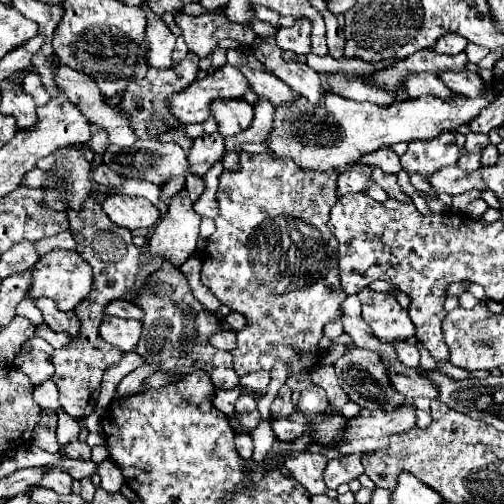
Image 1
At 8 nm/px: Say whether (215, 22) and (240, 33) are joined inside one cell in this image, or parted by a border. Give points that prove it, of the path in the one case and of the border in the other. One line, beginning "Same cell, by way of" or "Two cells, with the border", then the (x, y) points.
Same cell, by way of (228, 26)

